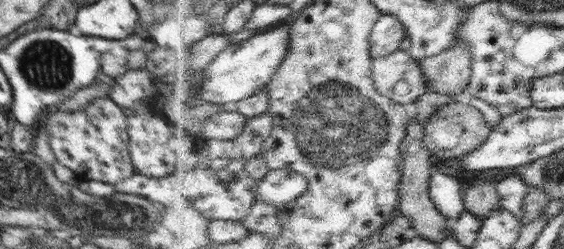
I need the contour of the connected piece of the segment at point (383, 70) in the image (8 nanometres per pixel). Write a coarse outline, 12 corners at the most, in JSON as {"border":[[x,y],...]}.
{"border":[[399,49],[374,57],[379,91],[417,103],[432,91],[421,60]]}

